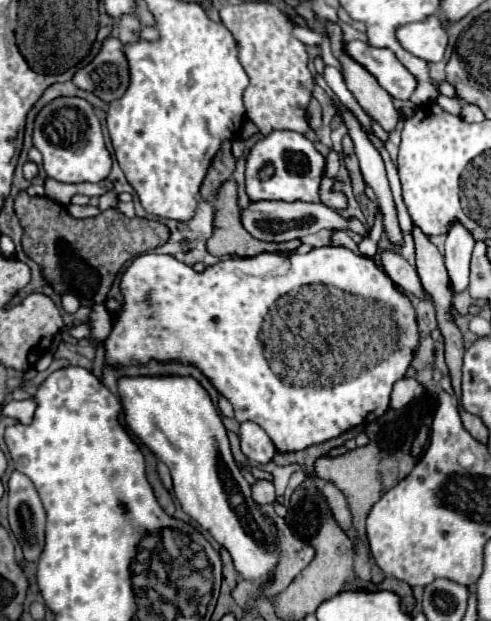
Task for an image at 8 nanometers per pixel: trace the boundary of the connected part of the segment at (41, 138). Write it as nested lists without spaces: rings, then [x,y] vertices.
[[[60,96],[48,102],[34,122],[34,146],[44,156],[44,170],[58,182],[100,182],[110,174],[112,158],[106,150],[94,108],[82,98]]]

